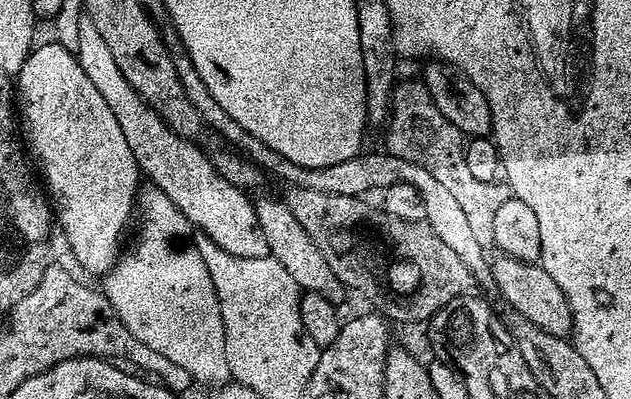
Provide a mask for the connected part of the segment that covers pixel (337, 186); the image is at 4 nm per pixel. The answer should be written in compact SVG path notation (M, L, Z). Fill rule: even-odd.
M379 151L379 153L366 152L359 152L358 156L352 159L344 159L344 163L332 163L328 167L312 167L311 169L300 167L298 163L292 163L277 155L274 157L274 161L270 161L270 167L265 172L274 177L278 176L280 180L287 181L285 183L287 186L296 189L328 191L332 195L348 195L349 197L362 197L366 195L369 189L381 191L396 183L411 185L424 203L426 224L432 227L432 231L436 231L436 235L440 235L440 239L460 258L464 267L468 267L468 271L474 277L479 290L493 290L494 271L488 257L486 261L487 250L482 241L476 239L476 234L472 232L472 227L468 224L468 217L464 215L464 209L460 207L460 203L452 195L450 186L439 183L436 180L436 175L432 175L432 171L428 171L422 165L417 165L415 161L400 159L385 151Z

